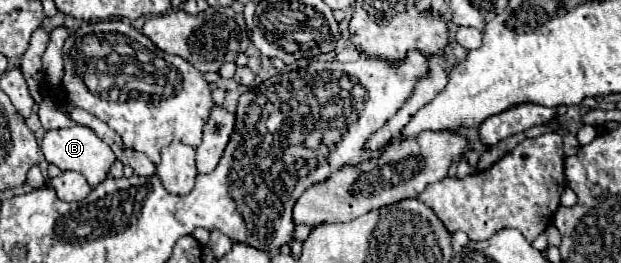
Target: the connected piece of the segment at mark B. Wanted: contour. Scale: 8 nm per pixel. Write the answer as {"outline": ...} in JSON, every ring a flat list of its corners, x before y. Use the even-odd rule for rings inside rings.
{"outline":[[73,126,73,128,61,128,61,130,47,130,41,142,41,150,45,154,45,160,59,166,61,170,75,170,87,178,91,186,97,186,107,178,109,166,115,162,113,150,95,136,95,132,87,126]]}

